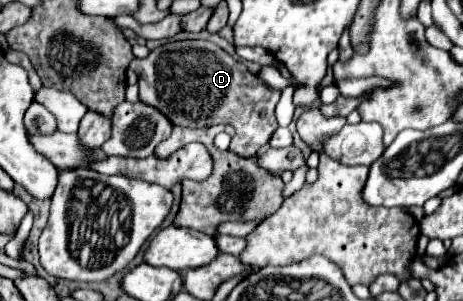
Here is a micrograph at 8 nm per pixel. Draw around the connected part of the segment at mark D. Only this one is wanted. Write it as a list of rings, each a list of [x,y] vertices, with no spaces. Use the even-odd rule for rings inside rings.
[[[173,41],[153,49],[145,59],[133,59],[129,65],[139,75],[139,99],[181,127],[235,127],[235,141],[269,141],[277,131],[275,105],[279,93],[253,75],[243,63],[211,41]]]

